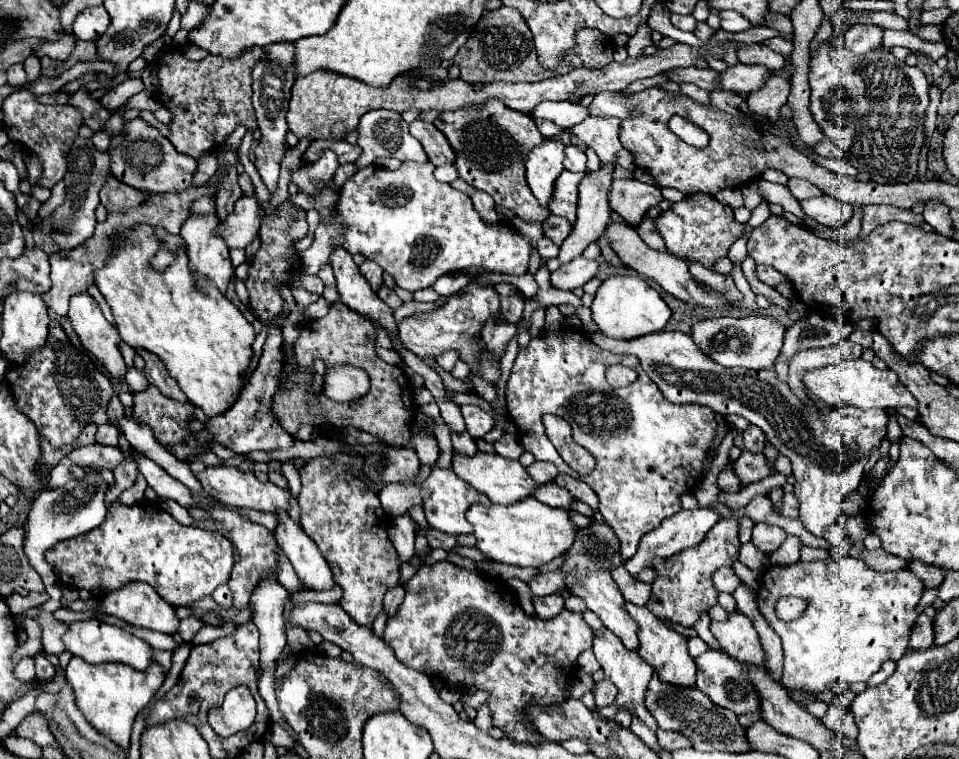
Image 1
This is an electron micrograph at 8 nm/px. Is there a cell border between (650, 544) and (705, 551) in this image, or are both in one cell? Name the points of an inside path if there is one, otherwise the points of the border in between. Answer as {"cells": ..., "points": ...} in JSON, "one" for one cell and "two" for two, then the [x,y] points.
{"cells":"two","points":[[650,567],[651,559],[672,557],[685,549],[696,547],[722,518]]}

